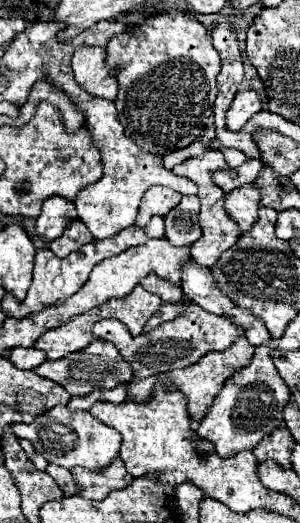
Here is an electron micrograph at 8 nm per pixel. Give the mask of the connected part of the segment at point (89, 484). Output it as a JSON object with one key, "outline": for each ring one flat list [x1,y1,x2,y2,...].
{"outline":[[121,458,113,460,113,464,109,464,109,468,101,468,101,472,89,472,85,468,73,468,71,474,81,488,79,494,83,498,89,498,89,500,103,500,113,490,121,490,133,480,133,476,121,464]]}

